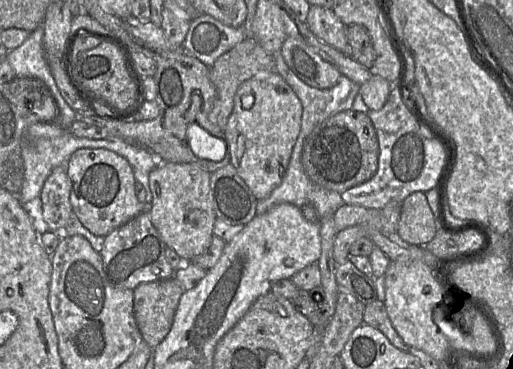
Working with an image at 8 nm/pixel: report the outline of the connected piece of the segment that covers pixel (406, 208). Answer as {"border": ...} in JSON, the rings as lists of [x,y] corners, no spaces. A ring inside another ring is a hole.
{"border":[[[413,192],[401,202],[397,233],[403,241],[424,246],[435,237],[439,226],[424,192]]]}

